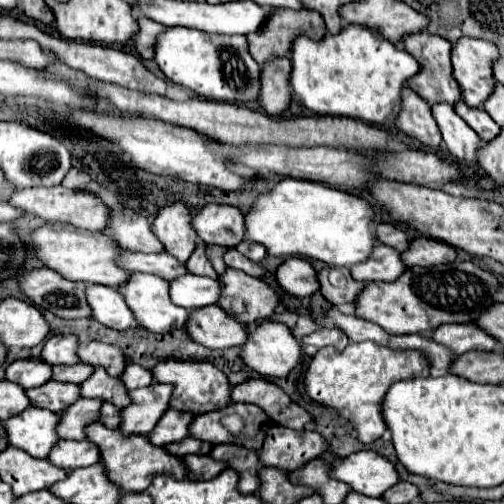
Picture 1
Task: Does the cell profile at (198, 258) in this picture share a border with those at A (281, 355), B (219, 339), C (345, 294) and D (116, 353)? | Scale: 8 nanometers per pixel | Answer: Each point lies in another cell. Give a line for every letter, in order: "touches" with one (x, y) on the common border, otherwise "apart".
A: apart
B: apart
C: apart
D: apart

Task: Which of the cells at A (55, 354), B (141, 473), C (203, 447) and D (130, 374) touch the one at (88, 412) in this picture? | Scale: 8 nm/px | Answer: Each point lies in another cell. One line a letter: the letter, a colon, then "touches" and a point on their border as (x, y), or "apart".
A: apart
B: touches (88, 426)
C: apart
D: apart

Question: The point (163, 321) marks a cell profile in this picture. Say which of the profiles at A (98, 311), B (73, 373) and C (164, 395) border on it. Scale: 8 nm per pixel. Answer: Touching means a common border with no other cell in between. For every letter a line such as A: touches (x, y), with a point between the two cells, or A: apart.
A: touches (129, 306)
B: apart
C: apart

